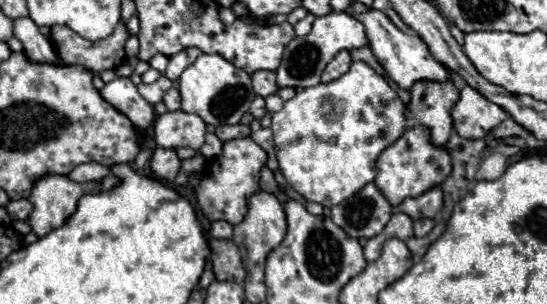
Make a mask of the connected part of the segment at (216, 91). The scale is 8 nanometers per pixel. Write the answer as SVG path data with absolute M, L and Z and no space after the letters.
M208 53L200 55L190 67L184 69L178 79L178 91L182 97L182 111L196 113L204 123L214 127L240 123L242 115L250 109L250 103L256 97L250 75L246 71L234 67L230 61L224 61L220 55Z

